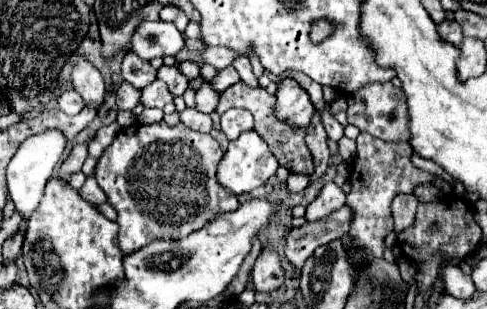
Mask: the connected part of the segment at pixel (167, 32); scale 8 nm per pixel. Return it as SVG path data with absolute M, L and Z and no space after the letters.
M142 22L132 34L130 52L144 60L176 56L184 46L184 36L170 22Z

